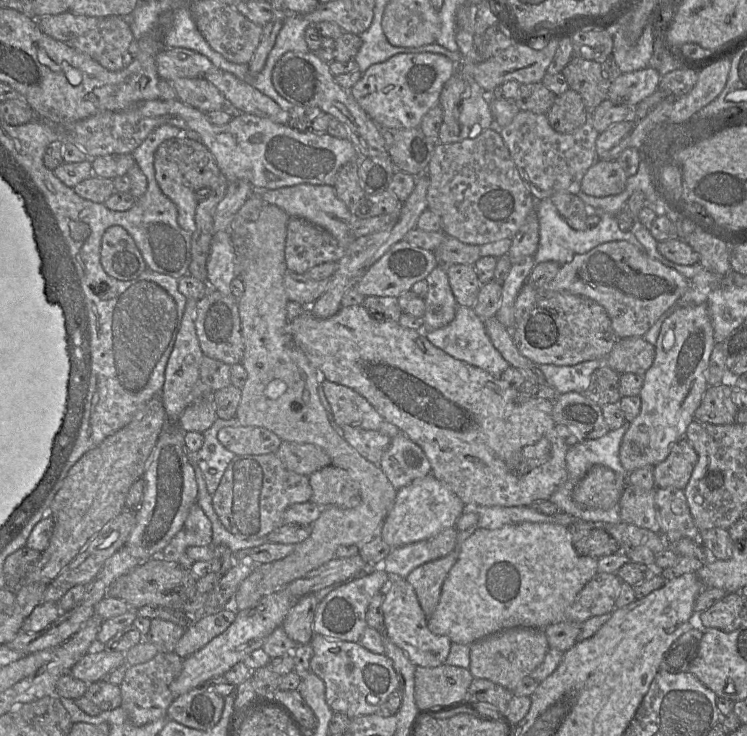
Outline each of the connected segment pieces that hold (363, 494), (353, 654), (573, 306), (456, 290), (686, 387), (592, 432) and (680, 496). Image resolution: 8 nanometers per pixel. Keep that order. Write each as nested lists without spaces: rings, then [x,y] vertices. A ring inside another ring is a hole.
[[[264,204],[258,217],[248,223],[248,233],[243,240],[243,257],[238,252],[238,276],[243,283],[244,291],[238,299],[241,332],[244,353],[241,364],[247,371],[247,380],[241,388],[241,401],[235,418],[241,426],[257,426],[274,432],[282,441],[310,443],[321,447],[330,457],[331,464],[345,469],[359,484],[360,503],[350,509],[335,505],[322,507],[319,518],[310,525],[310,535],[295,545],[294,551],[283,559],[260,566],[264,575],[266,588],[283,589],[291,582],[305,576],[336,558],[335,552],[340,545],[362,545],[377,536],[381,536],[382,527],[392,509],[397,489],[389,481],[379,467],[363,457],[331,426],[326,410],[321,404],[318,394],[318,372],[309,359],[296,344],[287,320],[288,296],[284,286],[284,275],[287,267],[285,262],[285,241],[287,236],[288,214],[273,204]]]
[[[314,634],[310,640],[313,656],[310,671],[325,684],[325,699],[333,712],[350,719],[376,714],[395,690],[400,690],[400,682],[392,661],[384,654],[374,654],[359,642],[342,641]]]
[[[553,291],[541,293],[536,305],[520,323],[515,324],[511,334],[519,352],[524,357],[537,365],[558,366],[571,366],[607,357],[619,339],[612,327],[610,316],[603,306],[583,296]]]
[[[472,265],[446,266],[449,284],[458,306],[473,308],[482,284]]]
[[[705,304],[678,305],[667,313],[654,345],[656,353],[654,362],[643,375],[643,386],[639,394],[640,413],[630,422],[620,445],[620,461],[628,473],[647,465],[655,466],[661,463],[668,457],[672,445],[686,438],[687,427],[694,419],[694,413],[709,386],[706,370],[715,343],[713,325]]]
[[[582,393],[559,394],[554,402],[553,421],[563,424],[581,440],[597,439],[610,430],[602,406]]]
[[[668,487],[655,488],[655,509],[660,534],[667,546],[682,537],[700,543],[700,530],[694,523],[684,490]]]

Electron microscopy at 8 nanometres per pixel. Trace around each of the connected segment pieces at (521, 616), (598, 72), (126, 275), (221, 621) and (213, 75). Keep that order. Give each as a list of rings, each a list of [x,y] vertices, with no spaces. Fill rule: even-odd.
[[[522,522],[517,524],[507,524],[496,529],[475,528],[459,545],[459,555],[457,561],[451,568],[446,580],[443,583],[441,595],[437,607],[428,617],[428,628],[436,635],[447,636],[452,643],[471,645],[474,642],[484,639],[490,635],[506,629],[517,627],[525,628],[545,628],[564,620],[564,614],[574,603],[577,595],[585,584],[598,573],[598,559],[581,555],[575,549],[571,534],[566,526],[555,523]]]
[[[574,56],[561,73],[569,89],[576,91],[582,97],[588,115],[607,99],[611,83],[618,74],[611,59],[599,63]]]
[[[111,226],[104,232],[100,261],[109,276],[121,281],[133,280],[148,269],[134,240],[121,226]]]
[[[230,607],[217,614],[206,615],[185,628],[185,632],[175,646],[174,653],[185,659],[213,638],[223,633],[235,620],[236,611]]]
[[[213,66],[204,79],[212,83],[239,112],[266,118],[274,123],[289,125],[290,113],[234,74]]]

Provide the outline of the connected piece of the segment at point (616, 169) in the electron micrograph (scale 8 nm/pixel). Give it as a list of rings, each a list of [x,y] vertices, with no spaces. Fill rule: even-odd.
[[[597,160],[584,174],[581,191],[589,196],[620,194],[626,187],[627,175],[617,160]]]

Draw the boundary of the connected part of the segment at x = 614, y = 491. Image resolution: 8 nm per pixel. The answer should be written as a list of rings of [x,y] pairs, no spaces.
[[[603,465],[592,466],[572,491],[572,499],[580,506],[590,509],[607,510],[619,504],[627,480],[616,476],[615,472]]]

